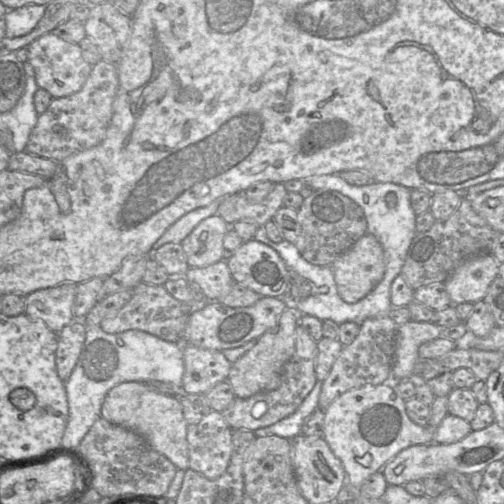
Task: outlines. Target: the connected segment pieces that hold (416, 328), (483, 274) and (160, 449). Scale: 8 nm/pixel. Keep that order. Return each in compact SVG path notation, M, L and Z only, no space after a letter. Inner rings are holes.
M408 321L398 327L395 363L392 368L392 379L413 378L415 365L420 360L420 345L441 336L442 327L432 322Z
M490 253L463 261L444 282L452 305L476 303L486 296L492 281L498 276L499 262Z
M124 382L113 387L101 408L106 421L133 430L141 435L158 453L168 458L177 469L189 469L186 433L188 424L183 416L179 397L171 397L149 390L139 382Z

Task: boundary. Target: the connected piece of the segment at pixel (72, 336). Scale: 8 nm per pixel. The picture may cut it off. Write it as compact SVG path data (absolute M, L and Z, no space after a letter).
M75 319L57 333L56 369L64 383L77 364L86 338L86 328L83 319Z

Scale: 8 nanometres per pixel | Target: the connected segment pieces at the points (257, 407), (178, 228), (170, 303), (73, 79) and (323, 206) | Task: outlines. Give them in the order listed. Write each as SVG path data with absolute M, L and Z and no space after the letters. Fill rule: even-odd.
M298 325L295 330L295 351L282 369L280 384L276 389L259 392L249 398L236 397L221 412L229 427L255 431L275 424L294 413L317 382L315 363L317 358L317 342L304 327Z
M217 199L210 205L195 209L177 220L154 243L152 252L166 243L181 244L184 238L186 238L201 221L217 214L221 200L222 199Z
M141 282L133 289L132 298L118 313L103 319L99 326L108 334L140 330L168 342L183 343L184 331L190 314L187 304L173 298L164 286Z
M53 33L43 35L28 46L28 62L34 69L38 87L46 90L52 99L78 92L92 70L82 57L78 44L66 42Z
M317 189L304 198L298 209L298 220L301 233L294 245L306 261L319 266L330 266L368 232L367 220L362 208L352 199L335 190Z

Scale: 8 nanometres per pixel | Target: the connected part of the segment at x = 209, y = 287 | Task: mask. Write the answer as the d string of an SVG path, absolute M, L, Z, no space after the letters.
M225 260L203 268L189 268L185 279L198 284L209 302L220 302L230 292L234 283Z

